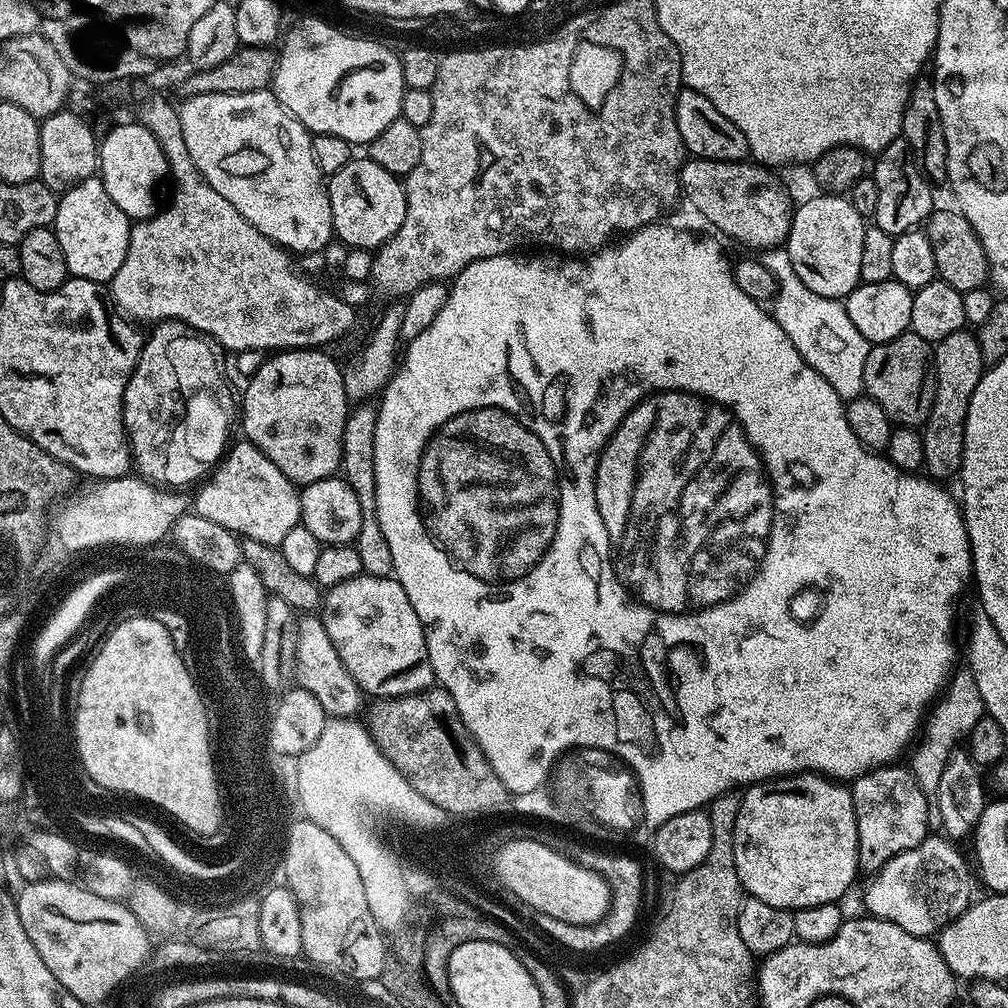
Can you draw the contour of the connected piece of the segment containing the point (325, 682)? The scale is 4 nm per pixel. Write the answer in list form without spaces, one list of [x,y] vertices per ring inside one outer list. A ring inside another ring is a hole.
[[[304,614],[296,621],[296,629],[298,630],[298,646],[296,647],[296,671],[294,673],[295,683],[310,694],[314,694],[314,698],[318,698],[318,702],[322,702],[322,710],[332,718],[353,718],[365,707],[365,693],[354,682],[354,678],[346,670],[346,666],[342,666],[342,658],[338,658],[338,652],[334,650],[334,644],[330,642],[330,634],[326,634],[323,619],[316,614]]]

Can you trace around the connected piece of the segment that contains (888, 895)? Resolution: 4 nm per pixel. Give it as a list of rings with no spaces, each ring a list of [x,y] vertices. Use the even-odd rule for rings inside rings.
[[[930,834],[918,846],[890,858],[864,888],[867,915],[894,922],[906,934],[928,938],[940,932],[944,925],[966,911],[974,896],[968,864],[955,847],[951,839]]]

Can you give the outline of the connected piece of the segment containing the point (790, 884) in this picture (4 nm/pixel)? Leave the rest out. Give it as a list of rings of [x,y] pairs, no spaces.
[[[798,772],[775,780],[765,780],[762,784],[751,785],[740,797],[738,818],[734,822],[734,866],[738,870],[741,889],[748,896],[767,902],[770,906],[799,910],[810,906],[822,906],[823,904],[835,904],[843,901],[843,896],[847,894],[848,887],[855,882],[856,872],[858,873],[860,868],[858,826],[856,825],[856,815],[854,814],[851,787],[815,772]]]

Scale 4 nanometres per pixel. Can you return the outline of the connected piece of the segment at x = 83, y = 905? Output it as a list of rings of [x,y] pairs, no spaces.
[[[71,879],[34,880],[23,885],[20,896],[15,897],[18,918],[22,922],[22,930],[26,930],[26,938],[34,942],[34,950],[46,962],[50,974],[78,998],[85,1006],[100,1004],[123,980],[128,980],[144,964],[148,956],[148,939],[150,933],[145,929],[127,903],[119,900],[107,900],[92,894],[79,883],[72,884]]]

